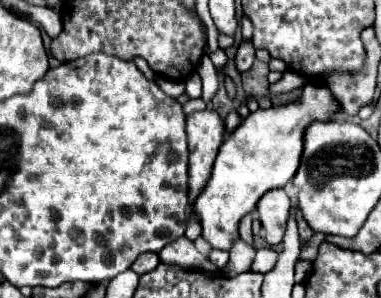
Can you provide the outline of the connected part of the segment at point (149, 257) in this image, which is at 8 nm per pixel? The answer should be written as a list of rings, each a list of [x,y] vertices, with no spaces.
[[[145,252],[143,256],[139,256],[137,260],[135,260],[135,264],[131,266],[139,276],[141,274],[147,274],[147,272],[151,272],[151,270],[155,270],[157,266],[159,266],[159,256],[155,254],[155,252]]]

